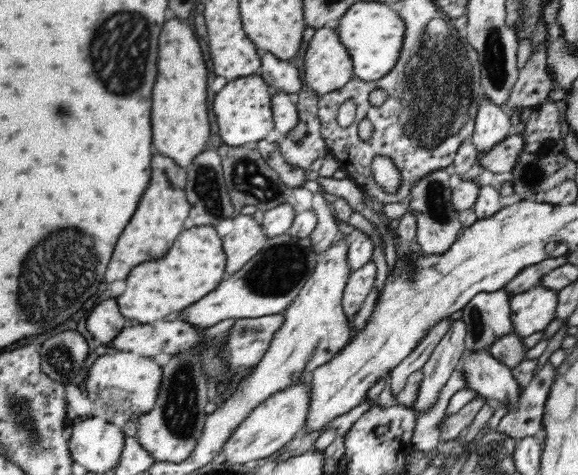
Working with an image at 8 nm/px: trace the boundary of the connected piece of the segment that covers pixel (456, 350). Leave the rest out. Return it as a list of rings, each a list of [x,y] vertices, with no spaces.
[[[459,318],[450,325],[421,370],[424,374],[423,382],[419,395],[417,395],[417,401],[411,408],[417,415],[429,411],[435,405],[443,385],[449,381],[466,352],[465,320]]]

